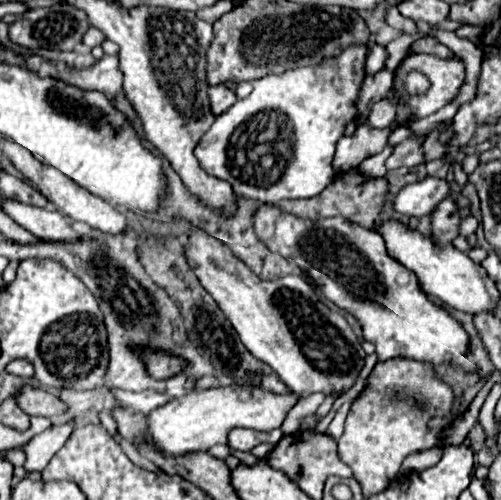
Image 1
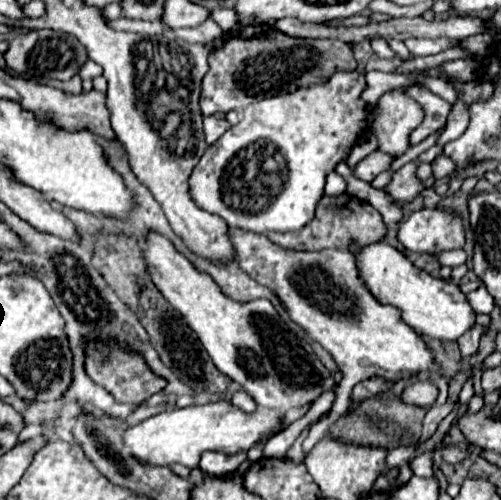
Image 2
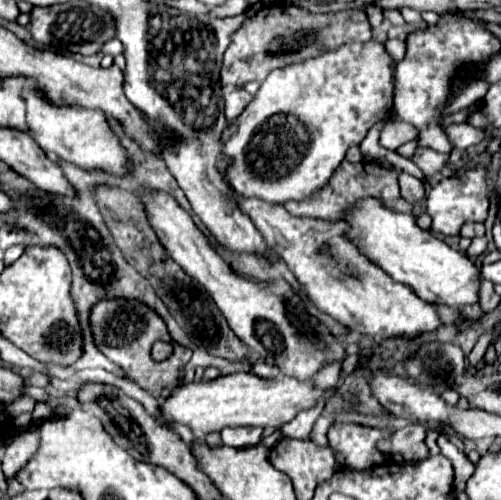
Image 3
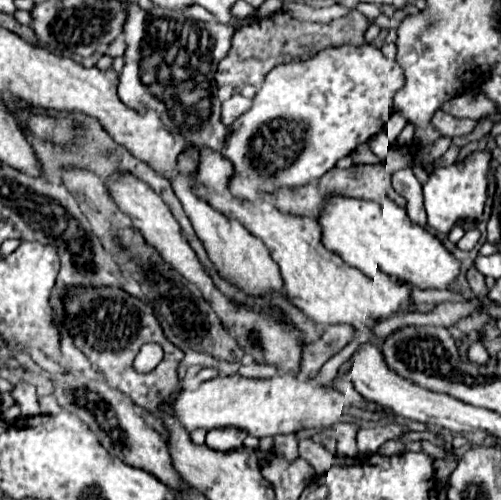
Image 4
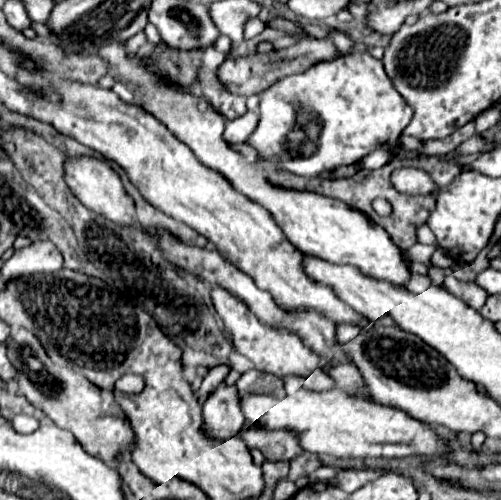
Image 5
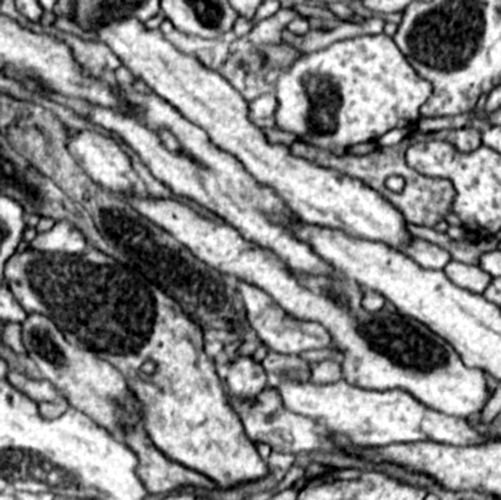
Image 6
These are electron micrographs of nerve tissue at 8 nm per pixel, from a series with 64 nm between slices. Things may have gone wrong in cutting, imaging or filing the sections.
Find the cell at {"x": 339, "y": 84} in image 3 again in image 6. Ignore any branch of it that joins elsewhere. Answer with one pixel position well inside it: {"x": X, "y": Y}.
{"x": 355, "y": 91}

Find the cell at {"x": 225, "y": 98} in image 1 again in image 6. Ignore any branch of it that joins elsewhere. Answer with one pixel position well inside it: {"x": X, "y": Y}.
{"x": 262, "y": 111}

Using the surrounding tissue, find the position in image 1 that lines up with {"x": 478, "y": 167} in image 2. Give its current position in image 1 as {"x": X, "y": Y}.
{"x": 488, "y": 134}

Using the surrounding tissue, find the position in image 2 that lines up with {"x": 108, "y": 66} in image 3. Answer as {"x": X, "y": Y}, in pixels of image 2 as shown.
{"x": 90, "y": 92}

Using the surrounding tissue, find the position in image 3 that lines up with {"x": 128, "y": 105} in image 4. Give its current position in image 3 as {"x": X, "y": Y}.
{"x": 135, "y": 103}

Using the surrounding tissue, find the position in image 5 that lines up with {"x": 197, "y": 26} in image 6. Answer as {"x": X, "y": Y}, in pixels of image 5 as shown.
{"x": 185, "y": 43}

